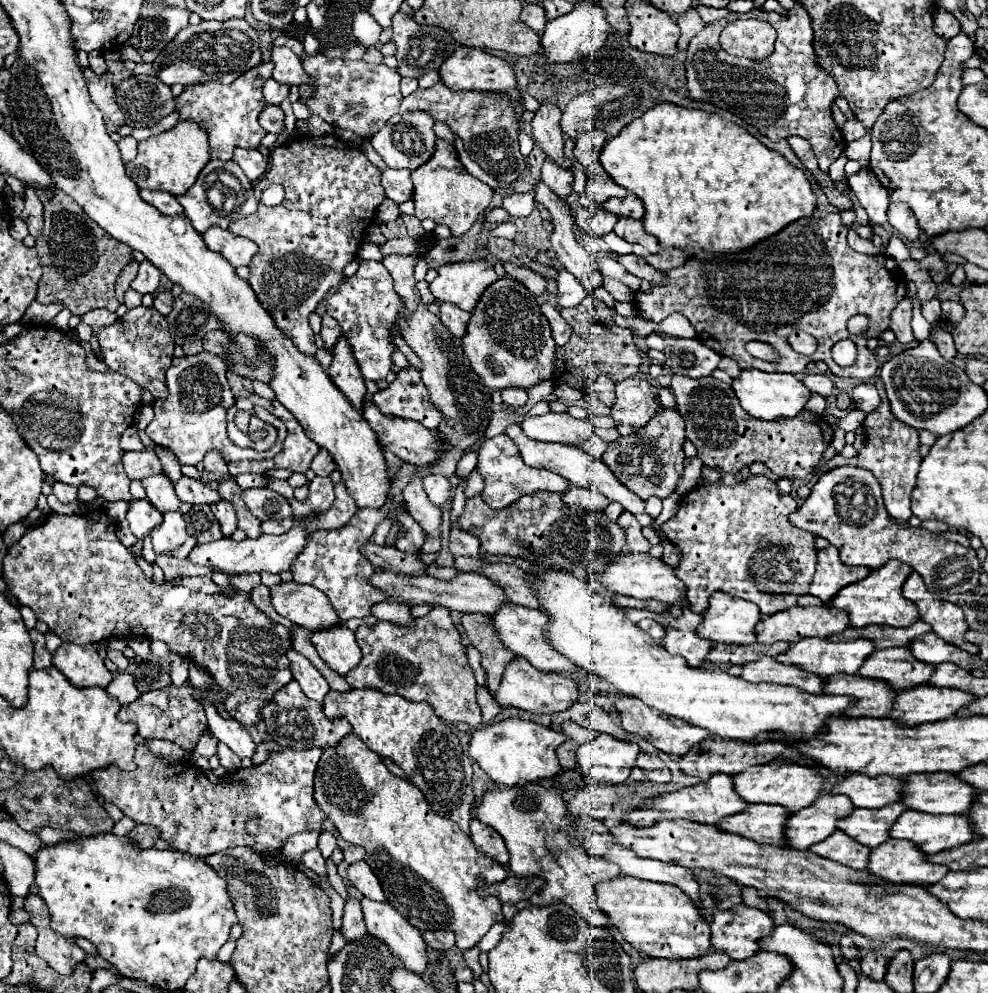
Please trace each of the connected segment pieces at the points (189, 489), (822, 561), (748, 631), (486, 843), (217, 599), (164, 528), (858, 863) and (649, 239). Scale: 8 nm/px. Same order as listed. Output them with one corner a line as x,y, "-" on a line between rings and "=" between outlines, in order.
182,477
176,485
176,495
180,497
180,501
186,501
190,505
214,505
220,501
218,491
206,487
202,481
190,479
190,477
=
828,545
826,549
818,551
818,563
810,585
810,595
822,599
822,603
828,603
842,587
864,579
868,573
870,571
864,567
844,565
838,557
838,549
834,545
=
712,593
704,619
696,633
702,639
714,643
734,643
750,645
756,643
754,625
760,621
760,611
750,601
726,595
=
472,819
470,839
472,839
472,843
476,845
476,849
478,849
482,855
494,859
494,861
500,863
500,865
506,865
506,863
508,863
506,845
504,845
500,833
496,833
492,827
480,823
478,819
=
94,511
94,515
50,513
42,521
30,525
24,537
8,549
2,577
8,583
10,593
16,595
22,605
30,607
36,613
36,619
44,621
62,641
88,645
114,635
124,635
124,639
146,637
164,641
172,651
186,655
186,659
204,667
216,683
228,691
226,711
246,727
262,721
260,709
292,679
290,661
286,657
288,649
292,649
292,641
290,631
284,625
270,621
252,605
250,597
240,591
232,597
220,595
220,589
210,577
182,577
174,579
170,585
154,585
154,581
144,577
134,555
118,541
116,521
104,511
=
180,511
164,513
164,521
152,531
152,547
156,555
172,555
176,559
186,559
196,545
198,541
186,533
186,523
=
834,831
832,835
828,835
828,839
810,845
808,851
816,853
820,857
838,861
850,869
866,869
866,865
868,865
866,861
868,861
868,853
870,853
868,847
854,843
848,835
844,835
840,831
=
620,217
616,227
614,227
614,233
620,235
624,241
628,243
640,243
642,247
646,247
650,253
656,253
660,251
660,243
656,241
656,237
648,235
642,227
642,221
636,221
636,219
628,219
628,217

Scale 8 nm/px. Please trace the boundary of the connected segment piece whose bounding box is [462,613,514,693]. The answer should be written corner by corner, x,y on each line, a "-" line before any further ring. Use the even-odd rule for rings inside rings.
464,613
462,615
462,627
472,641
472,645
482,655
482,667
488,673
488,689
496,689
500,685
500,673
504,671
504,665
512,661
514,653
506,651
500,639
496,637
496,631
492,629
490,617
482,613

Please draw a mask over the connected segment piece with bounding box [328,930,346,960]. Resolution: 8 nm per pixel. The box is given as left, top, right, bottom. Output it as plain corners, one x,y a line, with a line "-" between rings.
341,930
333,932
332,941
329,946
328,960
333,959
346,945
346,940
342,935

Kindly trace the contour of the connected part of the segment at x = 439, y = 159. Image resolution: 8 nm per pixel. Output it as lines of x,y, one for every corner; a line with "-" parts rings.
438,139
436,151
428,163
424,163
420,169
412,171
412,183
414,183
414,215
418,219
432,219
438,225
446,225
452,233
452,237
462,237
482,215
490,201
492,201
492,189
472,177
464,165
460,163
456,151
450,143

